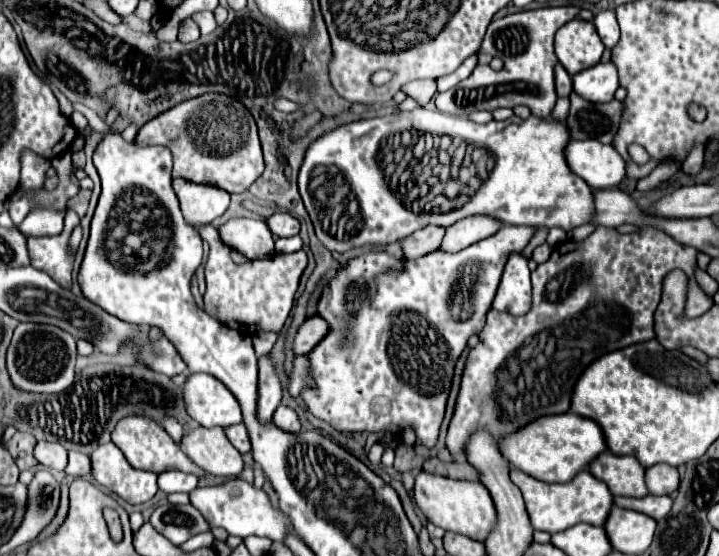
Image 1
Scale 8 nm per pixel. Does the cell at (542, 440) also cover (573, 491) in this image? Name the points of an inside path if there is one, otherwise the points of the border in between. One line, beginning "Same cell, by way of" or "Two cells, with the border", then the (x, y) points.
Two cells, with the border (511, 467), (521, 470), (523, 473), (539, 479), (539, 481), (552, 484), (569, 483), (579, 473), (589, 470)

